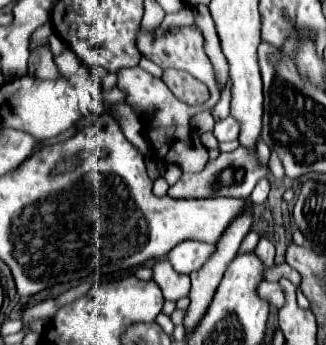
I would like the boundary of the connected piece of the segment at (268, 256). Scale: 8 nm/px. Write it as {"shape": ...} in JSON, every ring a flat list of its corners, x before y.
{"shape":[[261,238,259,240,259,244,257,244,257,248,255,248,255,252,257,252,257,256,261,256,261,260,263,260,263,264,267,266,267,268,271,268,275,262,275,244,271,242,271,240,267,240,267,238]]}

